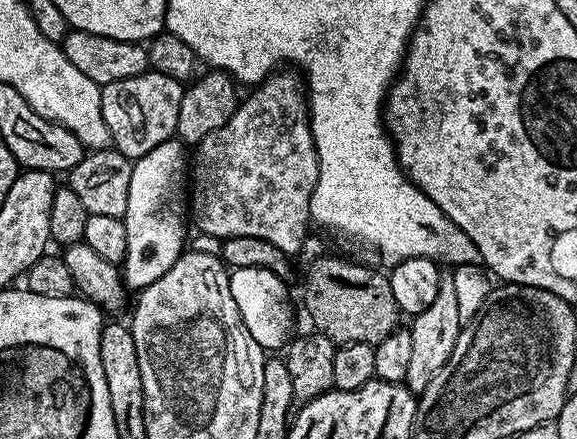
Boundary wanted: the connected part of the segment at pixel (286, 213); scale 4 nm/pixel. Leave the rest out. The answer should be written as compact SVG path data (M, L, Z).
M276 72L268 76L265 81L260 82L248 93L251 94L248 98L246 95L240 101L239 107L233 112L233 116L229 116L229 120L225 120L225 124L221 124L221 128L209 132L209 136L205 136L205 140L201 140L194 147L193 165L189 170L189 214L194 225L195 222L199 225L200 232L208 234L211 238L222 240L233 236L257 236L261 240L269 240L269 244L276 246L282 254L294 256L302 248L303 241L307 238L307 226L309 227L311 222L311 197L319 179L319 157L315 151L315 141L311 135L309 98L305 93L304 83L298 73L296 73L297 75L283 73Z

